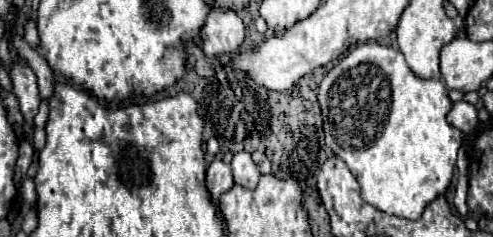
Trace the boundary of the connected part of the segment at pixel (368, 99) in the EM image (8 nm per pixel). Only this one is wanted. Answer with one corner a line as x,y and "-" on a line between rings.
366,41
348,51
336,67
332,67
318,87
318,103
322,109
326,145
338,155
352,175
358,179
362,199
376,209
418,219
432,199
446,191
456,169
456,155
462,147
462,131
448,123
452,101
442,79
420,79
404,61
404,55
378,41

